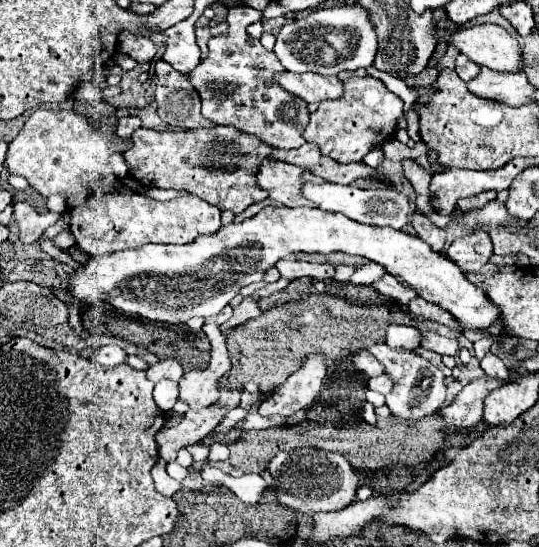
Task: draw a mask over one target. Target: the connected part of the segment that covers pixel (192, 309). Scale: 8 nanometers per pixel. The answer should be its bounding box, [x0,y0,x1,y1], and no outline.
[70,206,504,338]

